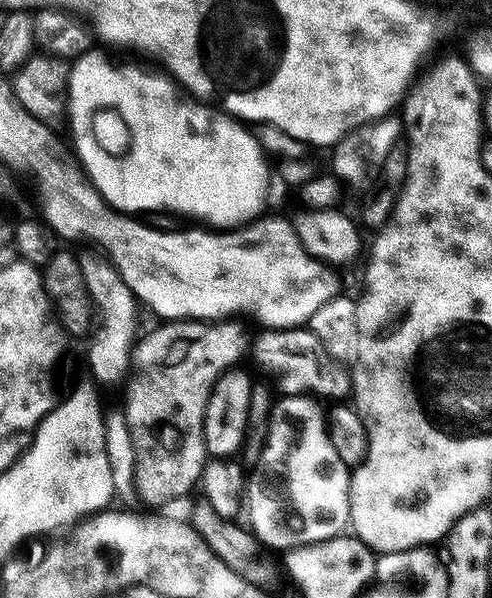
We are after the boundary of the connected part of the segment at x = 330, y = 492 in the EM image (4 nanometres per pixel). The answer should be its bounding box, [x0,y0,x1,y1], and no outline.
[245,395,352,551]

